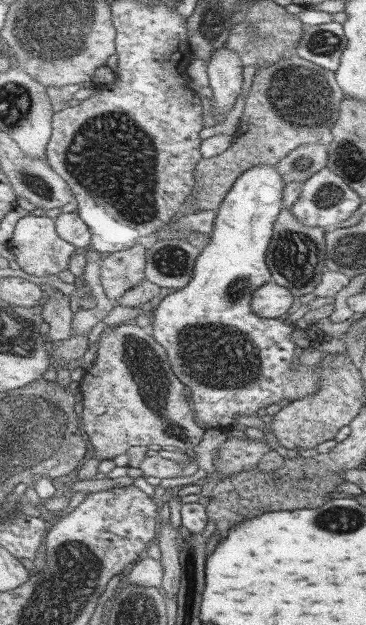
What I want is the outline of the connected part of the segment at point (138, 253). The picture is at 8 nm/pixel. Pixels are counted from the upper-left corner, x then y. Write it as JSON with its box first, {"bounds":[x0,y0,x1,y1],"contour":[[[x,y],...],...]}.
{"bounds":[101,244,147,303],"contour":[[[137,244],[131,249],[105,255],[101,279],[106,295],[113,303],[146,278],[147,250]]]}

